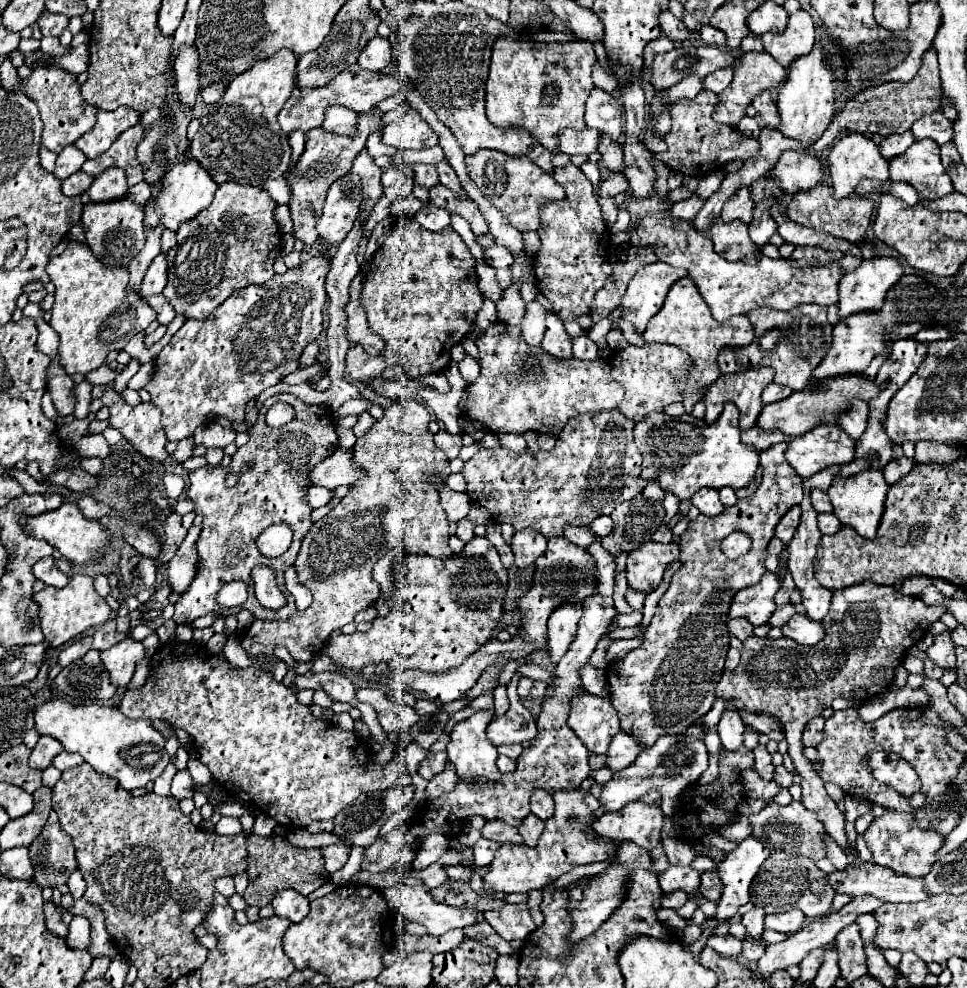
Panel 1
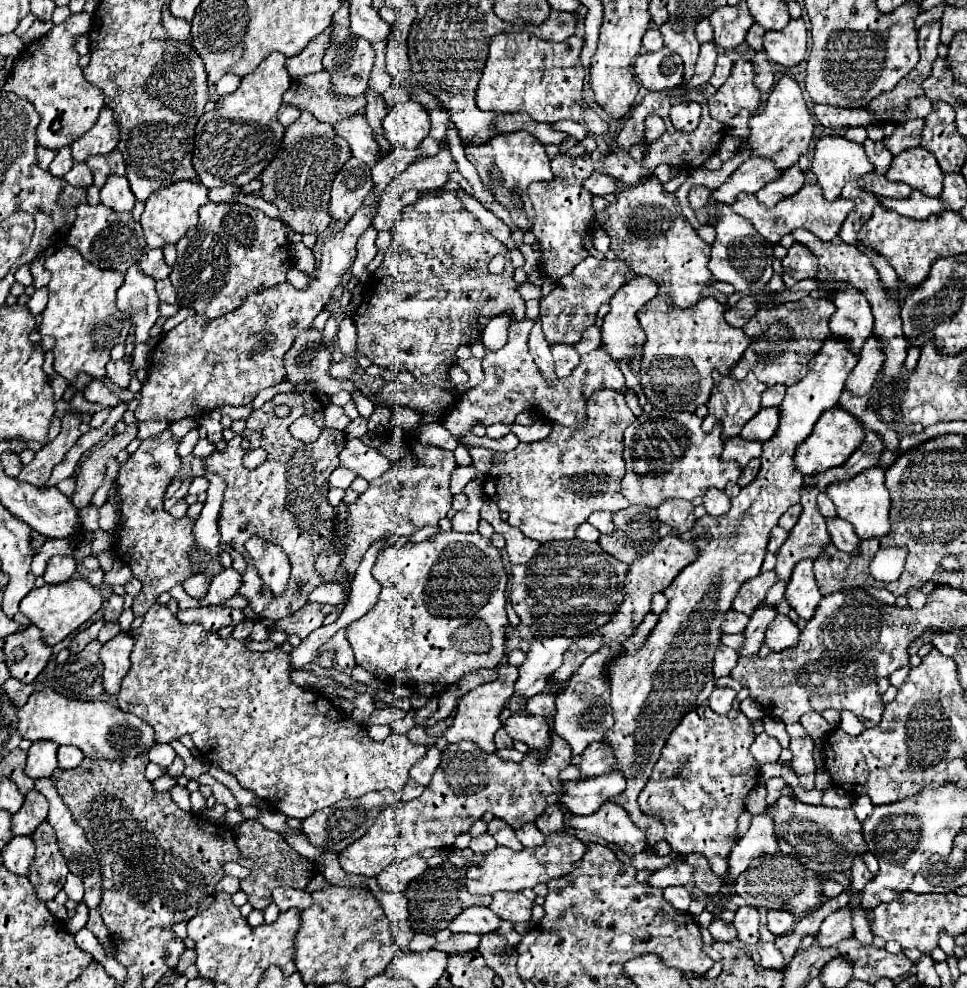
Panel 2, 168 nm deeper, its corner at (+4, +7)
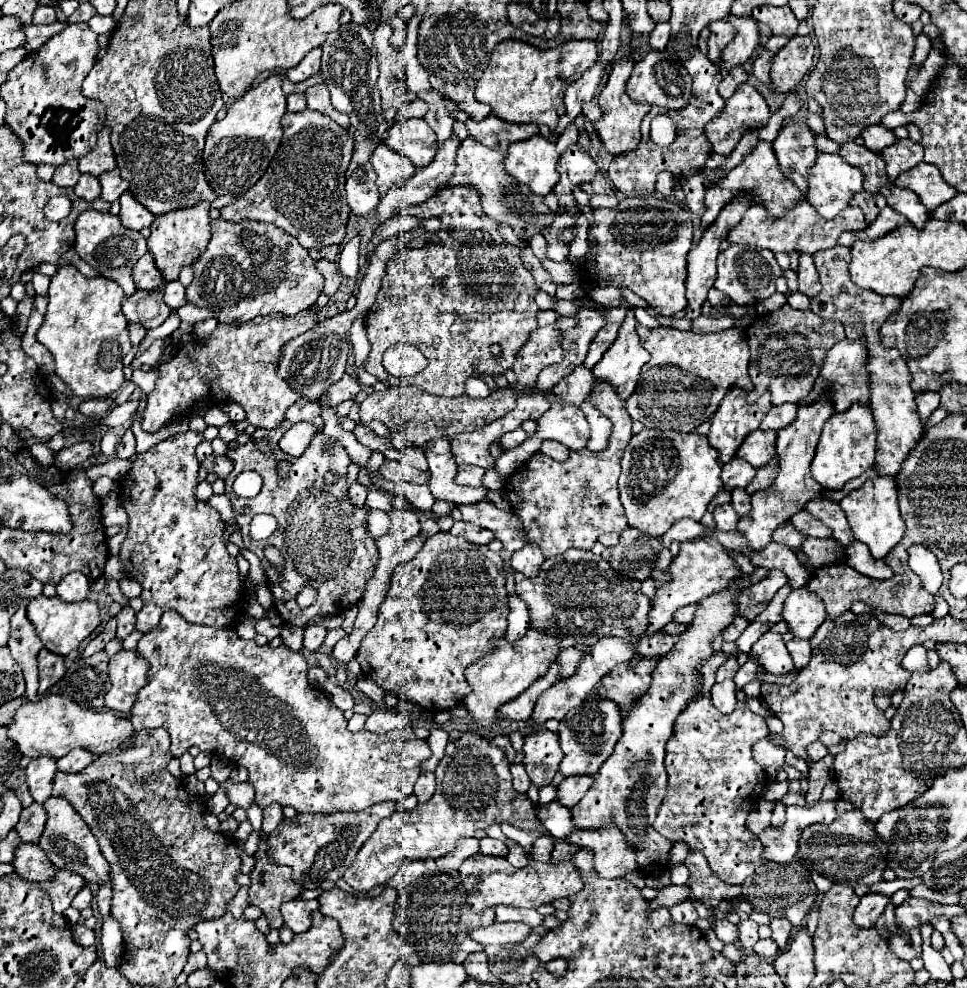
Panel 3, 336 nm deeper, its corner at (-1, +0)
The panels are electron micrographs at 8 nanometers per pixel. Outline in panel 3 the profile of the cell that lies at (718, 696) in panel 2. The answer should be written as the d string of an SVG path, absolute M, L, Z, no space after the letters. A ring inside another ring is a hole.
M727 679L727 681L723 681L723 683L715 683L715 685L713 685L713 689L711 689L711 701L713 701L713 705L715 705L721 713L729 715L731 711L735 711L735 705L737 705L735 693L737 693L735 683L733 683L731 679Z

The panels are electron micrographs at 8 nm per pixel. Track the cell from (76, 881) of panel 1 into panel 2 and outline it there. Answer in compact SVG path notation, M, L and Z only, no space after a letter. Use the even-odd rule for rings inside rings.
M68 874L68 880L64 884L64 892L68 894L70 900L82 902L82 896L84 896L84 884L82 884L82 880L78 880L78 876L74 876L74 874Z

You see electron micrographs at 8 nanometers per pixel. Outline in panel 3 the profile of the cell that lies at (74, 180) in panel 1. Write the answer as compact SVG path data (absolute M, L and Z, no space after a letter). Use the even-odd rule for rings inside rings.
M81 175L79 183L73 187L73 191L75 191L77 197L81 197L81 199L85 199L85 201L93 201L93 199L97 199L99 193L101 193L101 183L99 183L99 179L93 177L93 175Z

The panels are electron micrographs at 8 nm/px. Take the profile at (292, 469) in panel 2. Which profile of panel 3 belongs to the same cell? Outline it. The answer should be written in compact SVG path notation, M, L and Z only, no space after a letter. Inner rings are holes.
M297 399L297 403L293 403L287 409L285 421L277 429L255 429L251 439L267 437L269 441L277 445L283 433L299 421L313 421L317 427L317 433L301 457L291 457L275 449L275 455L279 459L289 459L293 465L287 479L277 477L275 467L271 467L271 457L265 457L263 453L259 453L253 441L247 441L245 445L239 445L239 447L229 447L225 453L235 465L229 477L225 479L225 493L229 493L233 511L237 513L235 521L241 529L243 545L251 549L253 553L257 553L257 557L261 559L263 571L267 577L267 587L273 593L273 609L277 611L277 615L281 617L285 625L293 625L293 627L303 627L315 615L337 615L349 609L351 605L355 605L361 599L365 591L365 583L371 579L373 569L377 565L377 547L365 527L367 525L365 517L369 509L355 509L347 497L345 473L347 473L347 465L351 463L351 457L345 451L345 447L341 447L339 443L323 435L321 405L317 401ZM243 471L257 471L263 477L263 487L259 495L253 499L237 497L233 491L233 481ZM327 473L335 473L337 483L325 483ZM243 507L249 507L249 515L241 517L239 511ZM257 513L271 513L277 519L277 531L265 541L253 545L255 547L253 549L251 537L249 537L249 521ZM265 545L275 545L283 553L285 557L283 573L273 571L273 567L265 561L263 551L261 551ZM301 585L313 585L319 591L317 601L307 609L301 609L295 603L295 597Z

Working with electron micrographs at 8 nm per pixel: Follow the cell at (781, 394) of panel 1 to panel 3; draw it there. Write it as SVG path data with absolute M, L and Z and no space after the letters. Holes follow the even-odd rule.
M783 403L783 405L775 405L771 407L771 411L765 415L761 429L775 429L779 431L781 427L787 427L797 415L797 405L793 403Z

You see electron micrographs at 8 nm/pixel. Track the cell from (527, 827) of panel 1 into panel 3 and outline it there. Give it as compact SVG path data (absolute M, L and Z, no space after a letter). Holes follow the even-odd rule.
M541 835L533 843L531 859L533 861L551 861L551 851L553 851L553 839L551 839L551 835Z

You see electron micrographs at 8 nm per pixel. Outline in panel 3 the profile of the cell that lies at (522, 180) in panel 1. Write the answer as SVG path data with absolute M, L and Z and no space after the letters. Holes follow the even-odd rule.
M533 135L525 141L511 143L503 165L515 181L531 187L531 191L549 193L559 181L557 161L555 143L543 135Z

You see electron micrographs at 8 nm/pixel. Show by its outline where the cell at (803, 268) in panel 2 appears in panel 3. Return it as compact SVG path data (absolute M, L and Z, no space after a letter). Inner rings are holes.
M801 255L799 257L799 267L797 267L797 277L799 277L799 291L807 297L815 297L821 291L819 275L813 265L811 255Z

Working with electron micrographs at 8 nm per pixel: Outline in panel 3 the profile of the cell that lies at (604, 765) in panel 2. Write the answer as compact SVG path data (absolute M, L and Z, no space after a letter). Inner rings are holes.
M575 775L575 777L565 777L563 783L557 787L557 799L565 805L565 807L573 807L575 803L581 801L581 797L589 791L593 783L593 777L589 775Z

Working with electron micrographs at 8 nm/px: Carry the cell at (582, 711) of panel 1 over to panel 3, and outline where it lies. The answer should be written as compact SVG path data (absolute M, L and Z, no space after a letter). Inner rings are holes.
M591 699L585 701L581 707L571 711L571 715L565 715L559 725L559 741L561 749L565 753L565 759L561 761L561 773L565 777L569 775L595 775L601 767L601 763L613 753L615 743L621 737L621 713L611 699Z

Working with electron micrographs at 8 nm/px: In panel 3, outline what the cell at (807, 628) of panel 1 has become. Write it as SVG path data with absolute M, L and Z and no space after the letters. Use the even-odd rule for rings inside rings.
M767 631L767 635L763 635L753 645L751 653L759 659L759 665L763 665L765 671L769 671L773 675L787 673L787 671L793 669L793 659L791 659L791 653L785 647L781 633Z

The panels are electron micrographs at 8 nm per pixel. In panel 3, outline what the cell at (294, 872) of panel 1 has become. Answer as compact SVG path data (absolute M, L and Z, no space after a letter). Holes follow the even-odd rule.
M261 833L259 847L255 851L255 865L251 871L249 903L263 909L269 927L279 929L283 925L283 917L279 913L281 903L295 899L303 889L291 879L291 867L283 867L267 859L267 849L267 835Z

